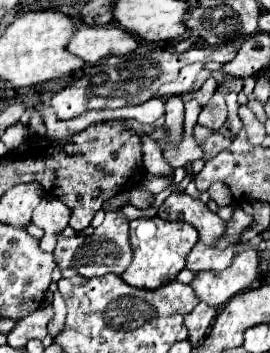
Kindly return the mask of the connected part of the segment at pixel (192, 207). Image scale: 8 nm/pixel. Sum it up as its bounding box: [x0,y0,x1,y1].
[158,193,224,247]

